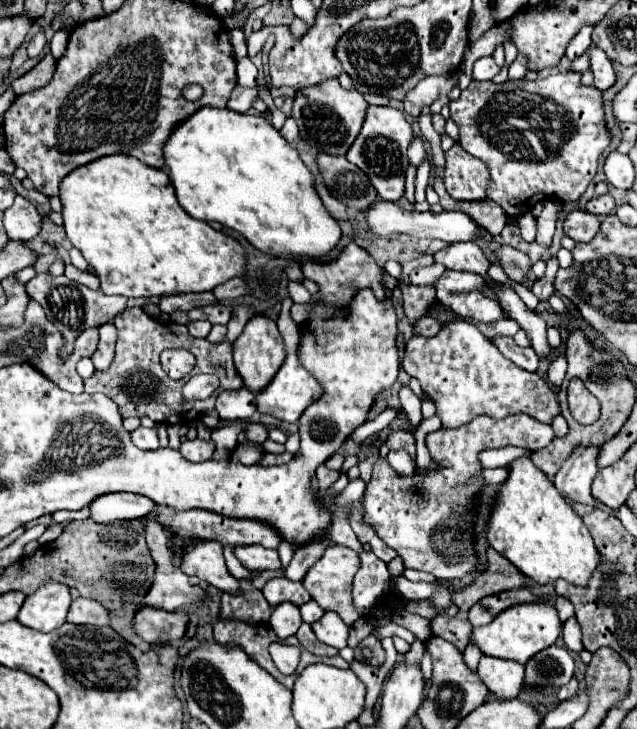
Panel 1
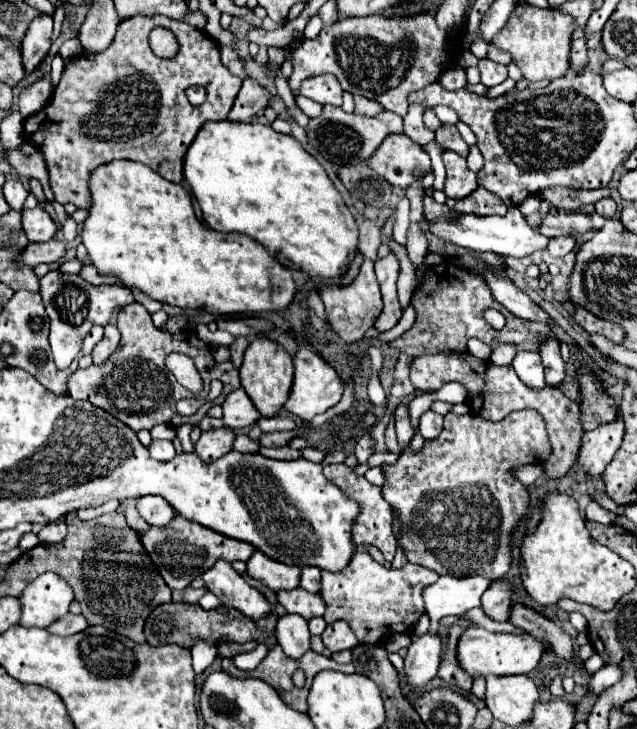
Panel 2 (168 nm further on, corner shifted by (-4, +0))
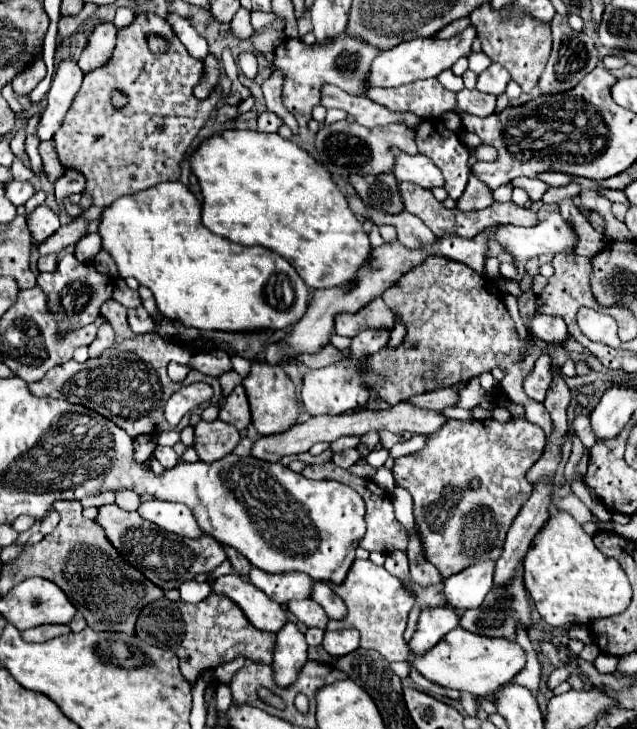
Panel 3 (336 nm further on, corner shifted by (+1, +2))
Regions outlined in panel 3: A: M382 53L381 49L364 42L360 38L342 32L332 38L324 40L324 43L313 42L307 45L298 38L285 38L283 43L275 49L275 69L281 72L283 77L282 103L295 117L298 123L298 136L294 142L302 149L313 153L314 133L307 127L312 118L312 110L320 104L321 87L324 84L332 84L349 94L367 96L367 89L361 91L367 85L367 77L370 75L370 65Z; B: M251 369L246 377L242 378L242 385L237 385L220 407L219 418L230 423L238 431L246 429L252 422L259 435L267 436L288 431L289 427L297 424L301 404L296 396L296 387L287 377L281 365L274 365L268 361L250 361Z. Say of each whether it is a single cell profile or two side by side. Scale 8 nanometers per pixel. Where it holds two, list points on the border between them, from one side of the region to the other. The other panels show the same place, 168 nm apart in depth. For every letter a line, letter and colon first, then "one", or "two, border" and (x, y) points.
A: one
B: two, border (242, 385), (248, 403), (252, 421)

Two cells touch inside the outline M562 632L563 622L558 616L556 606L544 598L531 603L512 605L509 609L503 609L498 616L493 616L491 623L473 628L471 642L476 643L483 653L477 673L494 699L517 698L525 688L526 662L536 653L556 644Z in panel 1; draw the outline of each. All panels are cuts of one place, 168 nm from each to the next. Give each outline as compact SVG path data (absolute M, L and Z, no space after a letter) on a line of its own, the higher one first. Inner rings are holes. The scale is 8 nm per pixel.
M540 598L531 603L516 604L509 609L503 609L498 616L493 616L491 623L473 628L470 639L480 647L484 655L526 664L530 657L556 644L562 632L563 622L558 616L556 606L547 599Z
M483 654L477 667L477 673L494 699L515 699L525 688L525 664L511 661L511 659Z

